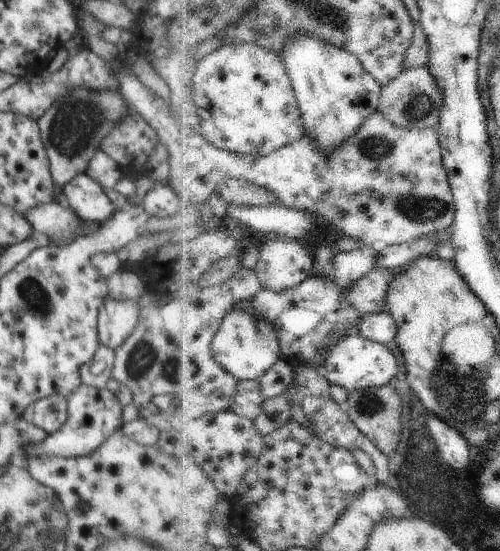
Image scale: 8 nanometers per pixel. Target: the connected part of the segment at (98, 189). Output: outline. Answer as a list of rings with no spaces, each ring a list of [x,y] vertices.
[[[86,173],[77,175],[63,186],[64,197],[82,222],[102,224],[116,207],[103,188]]]

